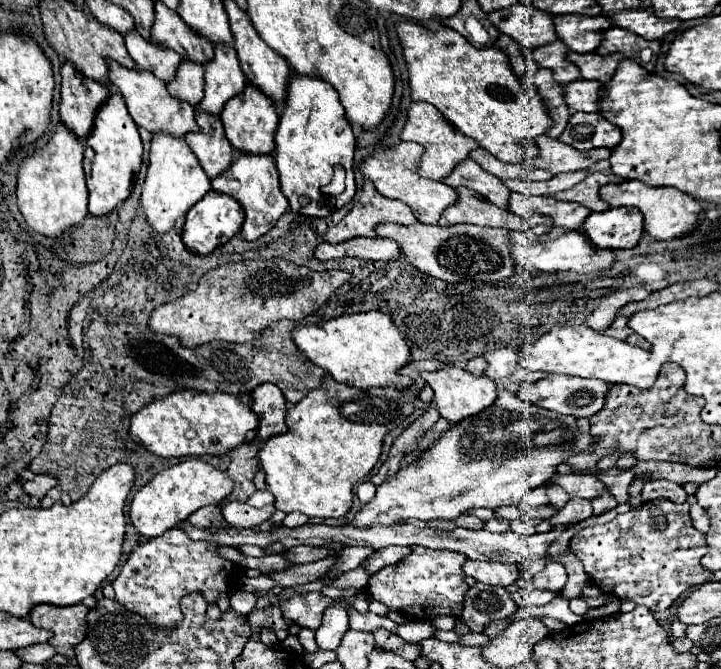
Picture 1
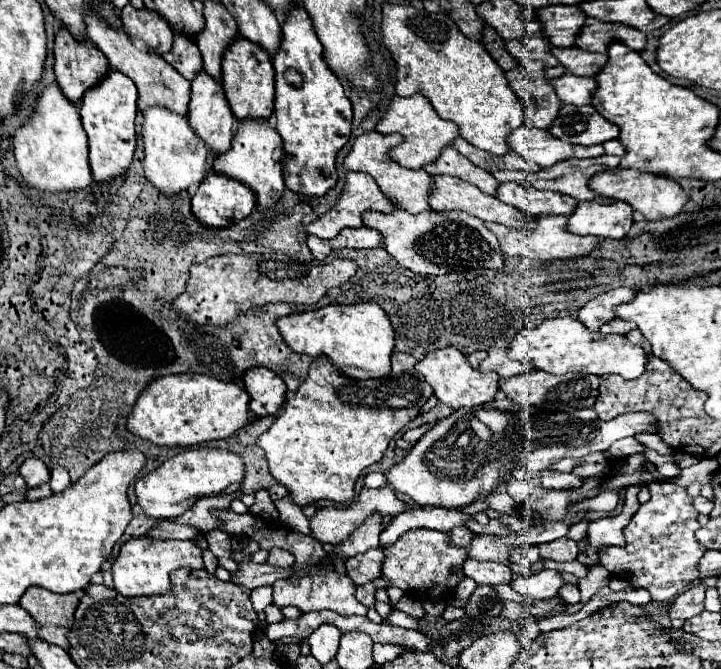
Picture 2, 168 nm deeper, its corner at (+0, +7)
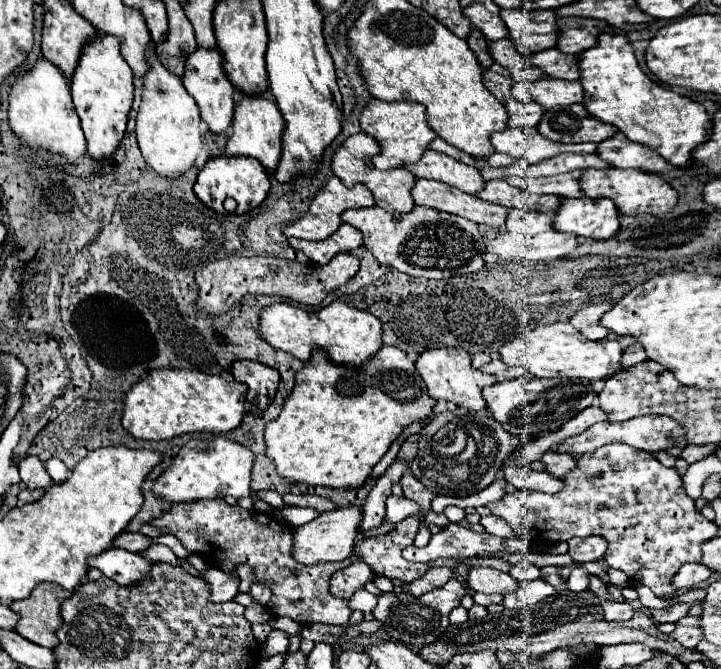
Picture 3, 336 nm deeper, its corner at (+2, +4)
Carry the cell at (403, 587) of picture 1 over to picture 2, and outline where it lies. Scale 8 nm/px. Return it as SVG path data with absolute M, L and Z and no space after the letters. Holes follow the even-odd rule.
M415 528L403 534L395 544L389 544L385 550L383 578L389 580L389 586L401 588L405 594L419 600L445 600L453 588L463 580L461 564L467 560L465 548L455 548L449 542L449 536L429 528Z

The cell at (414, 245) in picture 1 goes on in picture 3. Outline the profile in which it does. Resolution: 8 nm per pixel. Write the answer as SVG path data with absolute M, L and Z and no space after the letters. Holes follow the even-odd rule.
M367 207L367 209L349 209L341 215L343 223L353 225L363 233L363 245L387 267L395 267L397 271L411 275L411 277L425 277L425 279L449 279L453 275L467 275L483 269L483 237L477 231L473 221L467 221L457 215L449 215L437 209L413 207L409 213L389 213L381 211L381 207Z

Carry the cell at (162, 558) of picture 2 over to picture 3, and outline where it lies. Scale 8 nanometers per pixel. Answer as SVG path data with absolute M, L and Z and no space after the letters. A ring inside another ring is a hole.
M109 547L101 555L93 555L93 559L89 559L89 567L99 569L105 577L113 579L115 583L121 583L123 587L145 579L151 565L153 563L141 557L139 553L115 547Z

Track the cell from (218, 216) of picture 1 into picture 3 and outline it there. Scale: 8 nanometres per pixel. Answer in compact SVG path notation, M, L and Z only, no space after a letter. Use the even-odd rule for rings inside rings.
M219 155L209 159L203 169L197 175L195 183L195 195L211 209L223 213L223 201L227 197L233 197L237 201L237 213L247 213L261 205L261 201L267 197L271 189L271 175L269 171L253 157L227 157Z

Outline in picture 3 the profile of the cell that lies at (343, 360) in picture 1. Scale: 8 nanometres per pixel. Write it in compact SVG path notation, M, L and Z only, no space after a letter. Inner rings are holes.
M333 301L319 311L305 311L291 303L273 303L261 311L259 335L275 349L287 351L301 361L307 361L319 347L341 365L361 365L381 349L381 321L361 309L349 307L343 301Z

